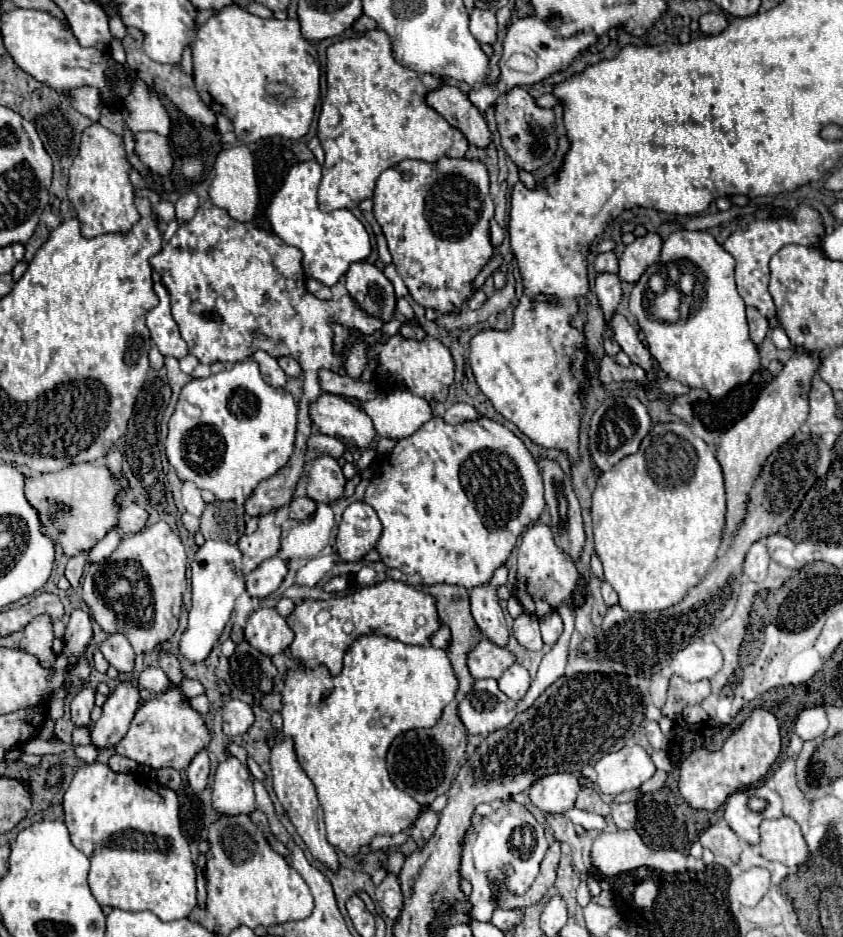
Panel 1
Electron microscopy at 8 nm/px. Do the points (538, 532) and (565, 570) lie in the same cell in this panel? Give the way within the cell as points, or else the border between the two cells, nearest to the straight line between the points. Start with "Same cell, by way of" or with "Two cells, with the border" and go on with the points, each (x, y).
Same cell, by way of (557, 561)

